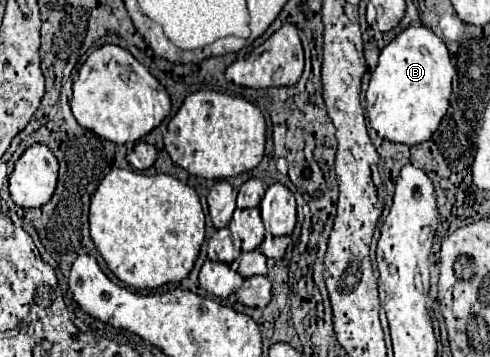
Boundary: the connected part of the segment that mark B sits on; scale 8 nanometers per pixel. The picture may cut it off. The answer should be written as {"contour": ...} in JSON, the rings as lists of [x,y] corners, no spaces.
{"contour":[[[407,26],[381,50],[379,64],[371,74],[365,96],[371,126],[389,142],[413,146],[429,140],[447,114],[453,74],[445,42],[427,26]]]}

